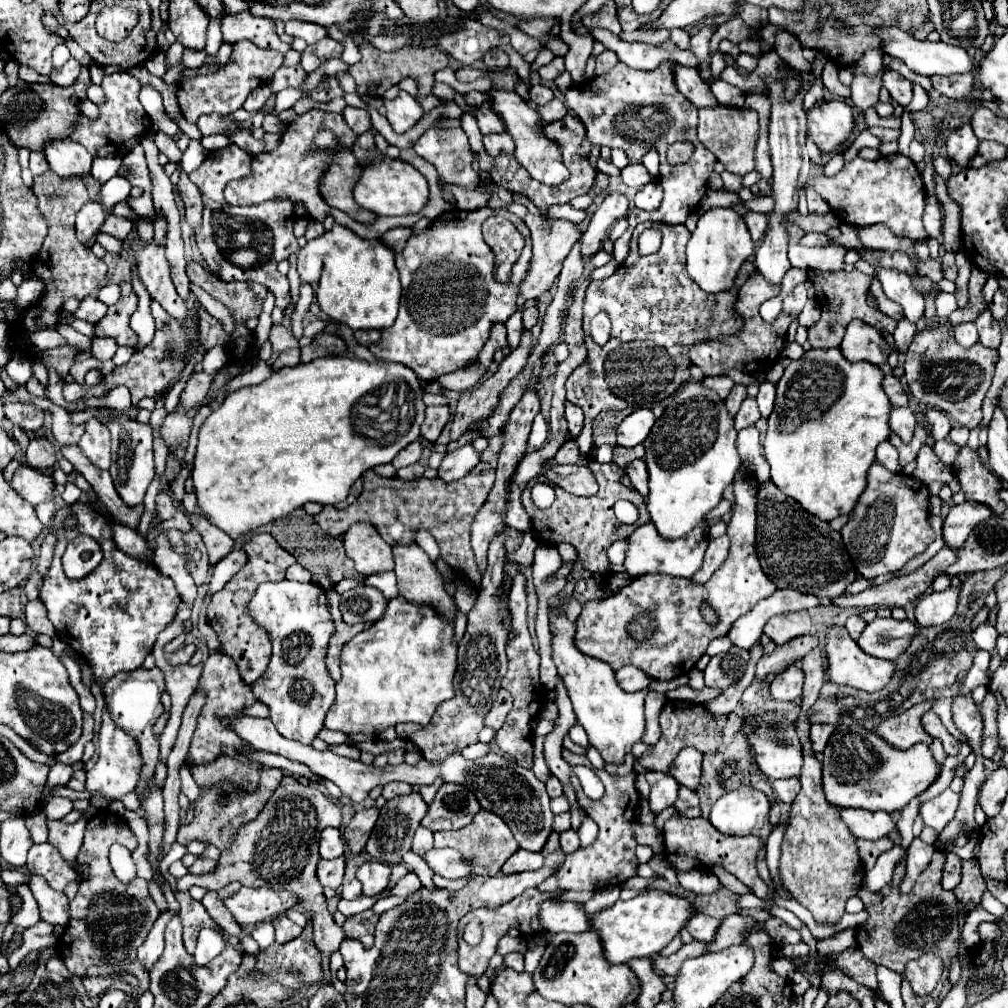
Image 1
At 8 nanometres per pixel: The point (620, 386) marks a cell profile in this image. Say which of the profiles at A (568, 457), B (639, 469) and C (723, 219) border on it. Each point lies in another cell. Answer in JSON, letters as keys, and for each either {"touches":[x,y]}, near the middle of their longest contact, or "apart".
{"A":{"touches":[576,448]},"B":"apart","C":{"touches":[697,283]}}

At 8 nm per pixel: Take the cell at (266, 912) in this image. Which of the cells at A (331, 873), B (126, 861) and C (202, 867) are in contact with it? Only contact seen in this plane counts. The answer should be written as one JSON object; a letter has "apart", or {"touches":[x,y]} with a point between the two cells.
{"A":"apart","B":"apart","C":"apart"}

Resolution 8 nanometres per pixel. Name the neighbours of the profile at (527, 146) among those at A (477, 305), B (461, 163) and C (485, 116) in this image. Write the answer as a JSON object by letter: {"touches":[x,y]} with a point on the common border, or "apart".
{"A":"apart","B":"apart","C":{"touches":[501,119]}}

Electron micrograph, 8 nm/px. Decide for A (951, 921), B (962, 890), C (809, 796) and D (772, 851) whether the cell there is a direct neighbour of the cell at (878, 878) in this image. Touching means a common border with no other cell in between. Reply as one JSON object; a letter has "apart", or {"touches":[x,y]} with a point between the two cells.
{"A":{"touches":[875,891]},"B":"apart","C":{"touches":[863,879]},"D":"apart"}

